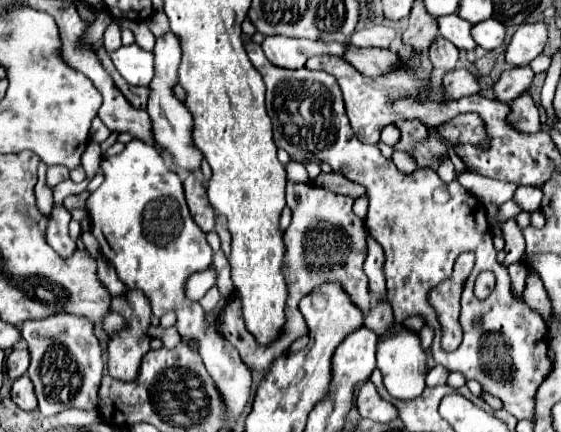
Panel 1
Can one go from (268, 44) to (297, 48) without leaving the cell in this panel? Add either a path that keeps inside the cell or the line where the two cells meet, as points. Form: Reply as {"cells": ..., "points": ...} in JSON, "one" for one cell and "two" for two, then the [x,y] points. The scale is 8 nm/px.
{"cells":"one","points":[[282,45]]}

